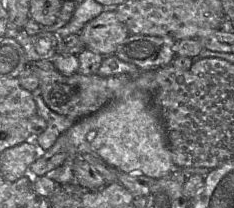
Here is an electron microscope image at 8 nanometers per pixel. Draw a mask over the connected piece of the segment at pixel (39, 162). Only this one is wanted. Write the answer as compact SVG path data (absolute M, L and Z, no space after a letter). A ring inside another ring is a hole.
M154 70L142 71L132 77L118 97L99 111L74 122L50 149L40 151L37 159L29 166L28 173L32 176L42 176L65 161L89 153L101 158L118 171L142 174L155 179L166 177L177 167L172 160L164 126L151 105L154 89Z

